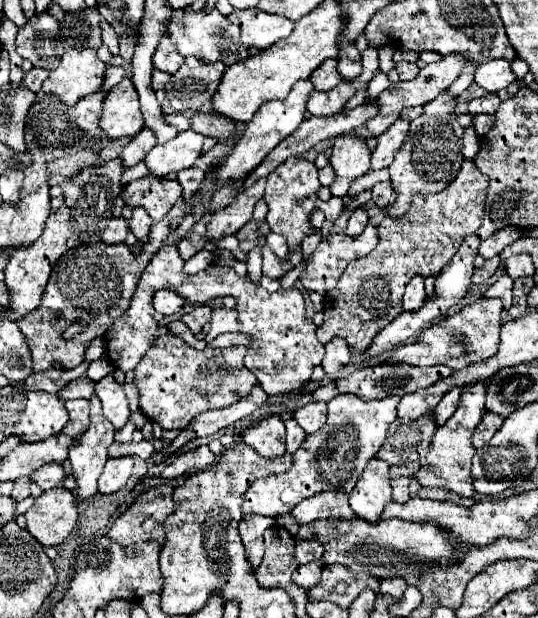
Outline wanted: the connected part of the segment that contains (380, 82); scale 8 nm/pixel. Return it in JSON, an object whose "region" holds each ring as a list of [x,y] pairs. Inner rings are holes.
{"region":[[[376,70],[374,80],[368,84],[368,98],[374,98],[380,90],[384,90],[384,88],[388,88],[388,86],[390,86],[388,76],[386,76],[382,70]]]}

